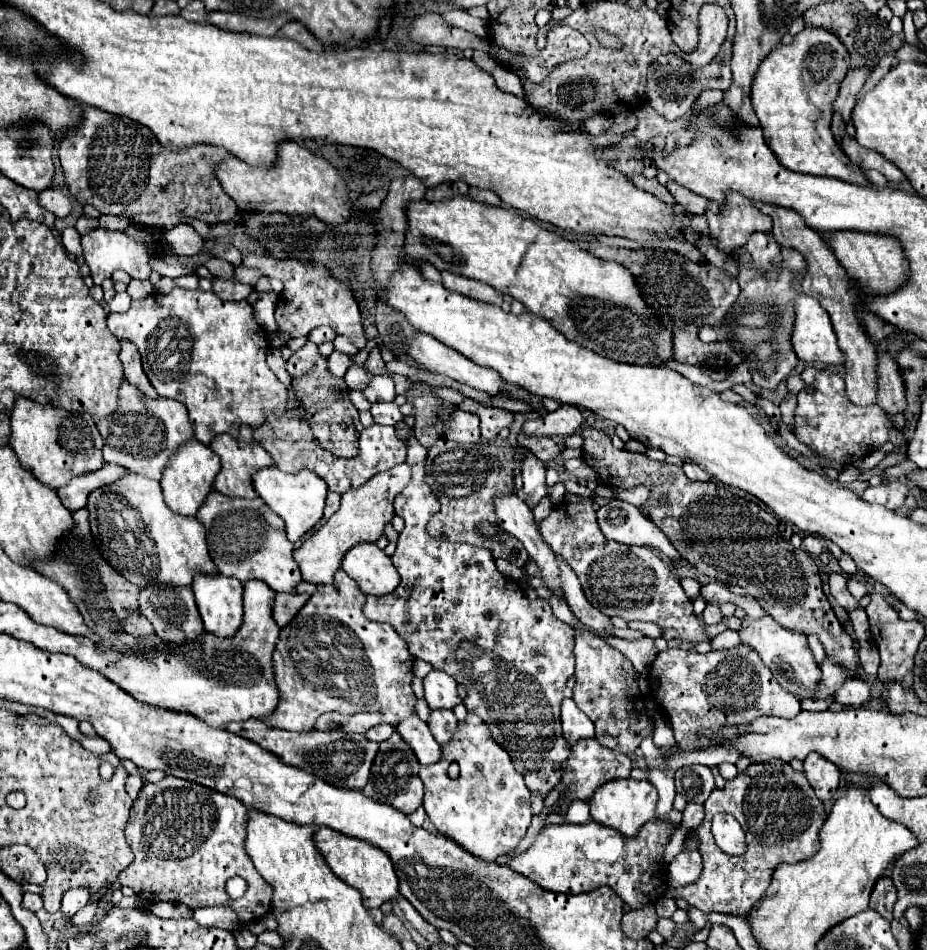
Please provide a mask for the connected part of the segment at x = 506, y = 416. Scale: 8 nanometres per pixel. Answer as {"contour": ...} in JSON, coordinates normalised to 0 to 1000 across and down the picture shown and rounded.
{"contour":[[[502,419],[497,425],[493,425],[495,432],[502,432],[502,434],[510,434],[517,438],[519,442],[519,459],[528,465],[532,465],[538,457],[540,451],[547,451],[551,448],[556,436],[549,434],[549,432],[543,432],[543,429],[530,429],[530,427],[523,427],[523,425],[517,425],[512,421],[506,421]]]}

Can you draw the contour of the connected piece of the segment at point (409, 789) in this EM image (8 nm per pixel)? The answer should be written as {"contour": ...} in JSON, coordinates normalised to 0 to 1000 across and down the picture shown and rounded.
{"contour":[[[426,771],[420,779],[409,783],[409,792],[405,796],[405,802],[402,802],[402,808],[398,815],[398,823],[392,829],[392,836],[411,844],[411,846],[420,846],[437,857],[443,857],[456,844],[456,823],[452,821],[450,811],[452,811],[452,802],[448,798],[446,789]]]}

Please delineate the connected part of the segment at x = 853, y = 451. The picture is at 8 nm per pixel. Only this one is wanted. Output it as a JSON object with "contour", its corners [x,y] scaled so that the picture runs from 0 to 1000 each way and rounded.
{"contour":[[[868,387],[864,398],[868,400],[871,408],[860,415],[858,459],[886,480],[916,491],[924,486],[924,482],[948,474],[957,465],[961,453],[970,453],[968,444],[946,425],[927,429],[924,425],[916,423],[916,417],[912,415],[912,400],[905,394],[896,394],[894,389],[886,387]]]}

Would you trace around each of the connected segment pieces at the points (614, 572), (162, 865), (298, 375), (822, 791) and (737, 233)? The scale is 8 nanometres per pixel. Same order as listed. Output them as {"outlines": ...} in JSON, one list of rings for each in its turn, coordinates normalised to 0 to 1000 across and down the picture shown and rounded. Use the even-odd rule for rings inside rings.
{"outlines":[[[[627,524],[625,528],[605,528],[597,535],[592,545],[581,552],[581,560],[627,611],[633,632],[655,648],[670,648],[674,653],[707,655],[715,663],[715,672],[735,672],[741,676],[758,676],[763,667],[758,655],[750,648],[748,636],[737,623],[732,611],[722,596],[696,575],[676,575],[653,568],[648,562],[640,528]]],[[[178,817],[167,825],[156,825],[148,842],[143,844],[141,859],[135,872],[135,880],[146,903],[128,920],[131,933],[141,933],[148,939],[148,943],[161,949],[195,949],[206,958],[219,954],[245,952],[256,960],[262,973],[284,966],[290,960],[294,935],[290,933],[290,928],[282,924],[282,920],[275,916],[273,907],[264,899],[262,893],[264,863],[266,863],[266,851],[260,842],[238,836],[234,832],[225,832],[213,823]],[[251,922],[260,922],[262,926],[266,926],[266,939],[256,947],[249,947],[247,941],[243,939],[243,928]]],[[[333,360],[325,368],[320,368],[310,379],[310,392],[316,398],[316,411],[327,429],[331,432],[331,440],[338,448],[340,463],[361,480],[381,482],[385,478],[385,461],[392,453],[387,444],[387,434],[376,421],[376,408],[370,398],[364,398],[355,392],[353,377],[344,373],[344,366]]],[[[873,794],[866,800],[866,811],[868,817],[873,821],[873,825],[877,827],[879,836],[883,842],[894,842],[899,838],[899,834],[905,827],[905,808],[896,802],[892,802],[892,798],[888,798],[886,794]]],[[[784,202],[784,213],[778,217],[778,223],[763,225],[763,236],[773,261],[784,269],[793,269],[812,244],[832,244],[832,229],[821,221],[814,221],[812,211],[797,202]]]]}

